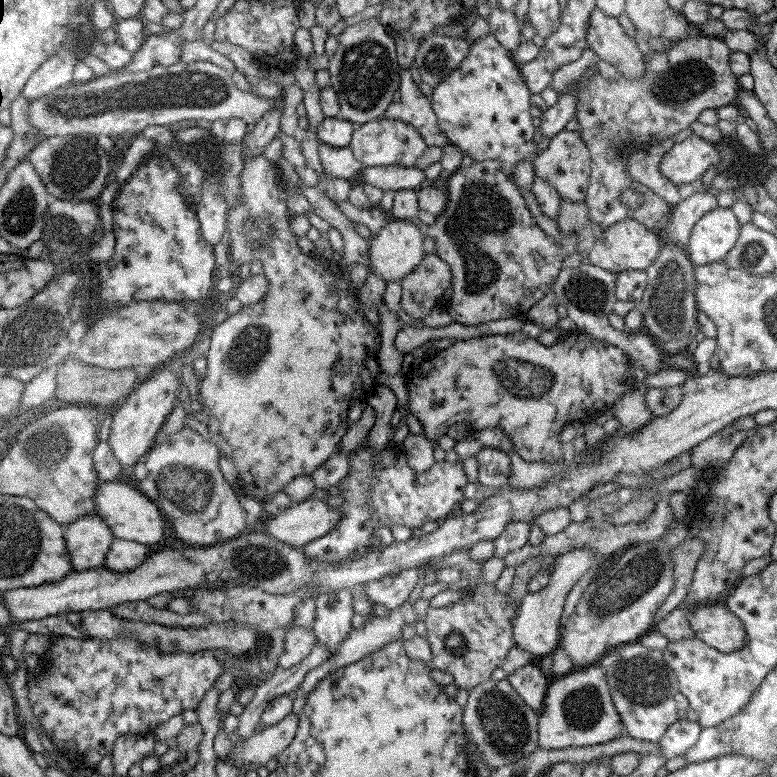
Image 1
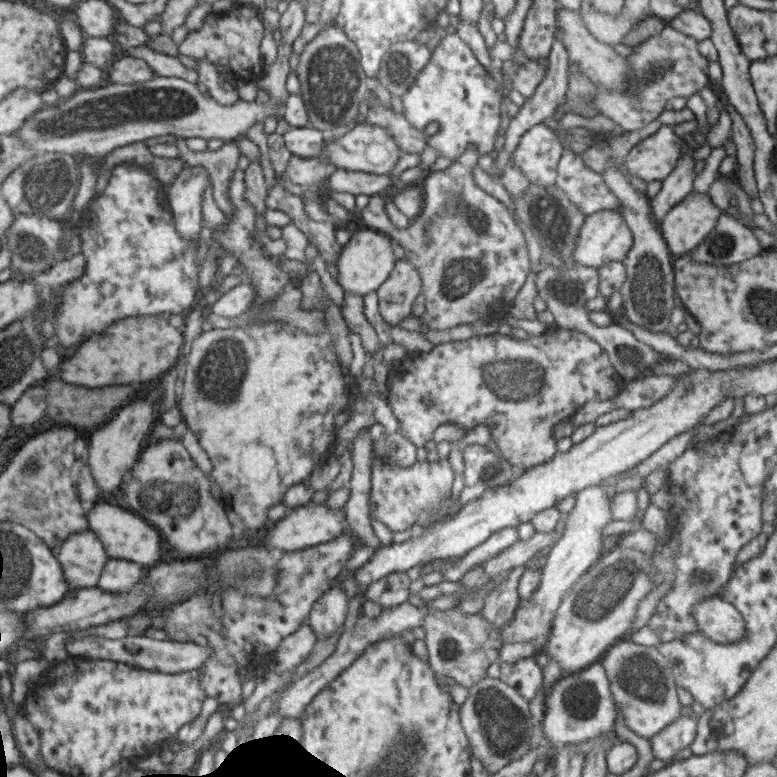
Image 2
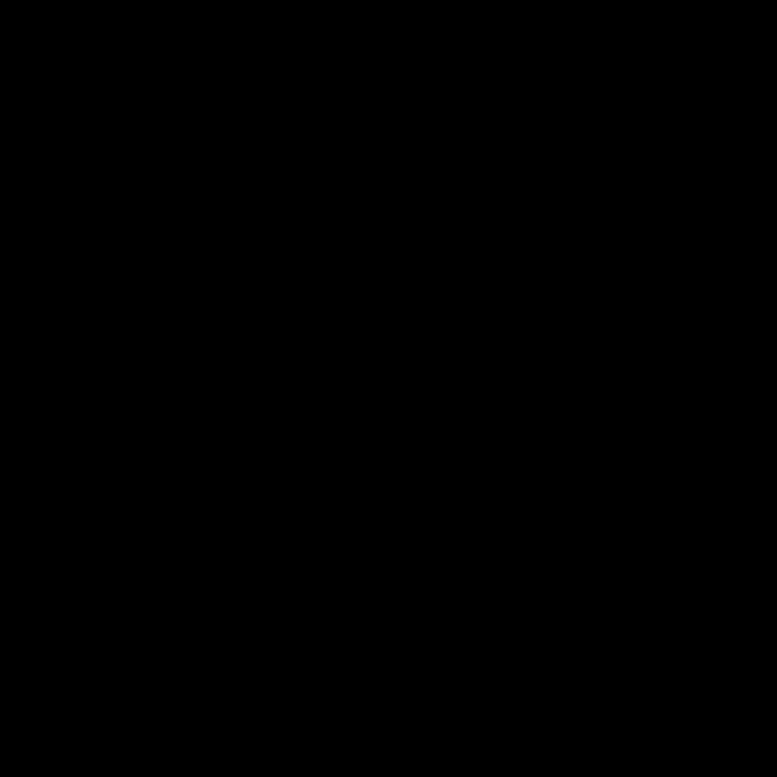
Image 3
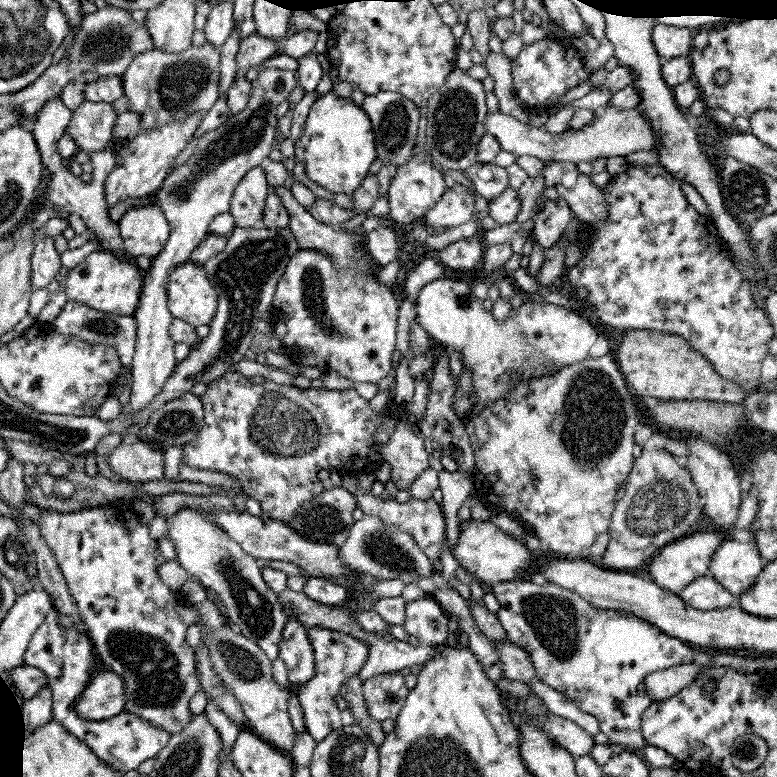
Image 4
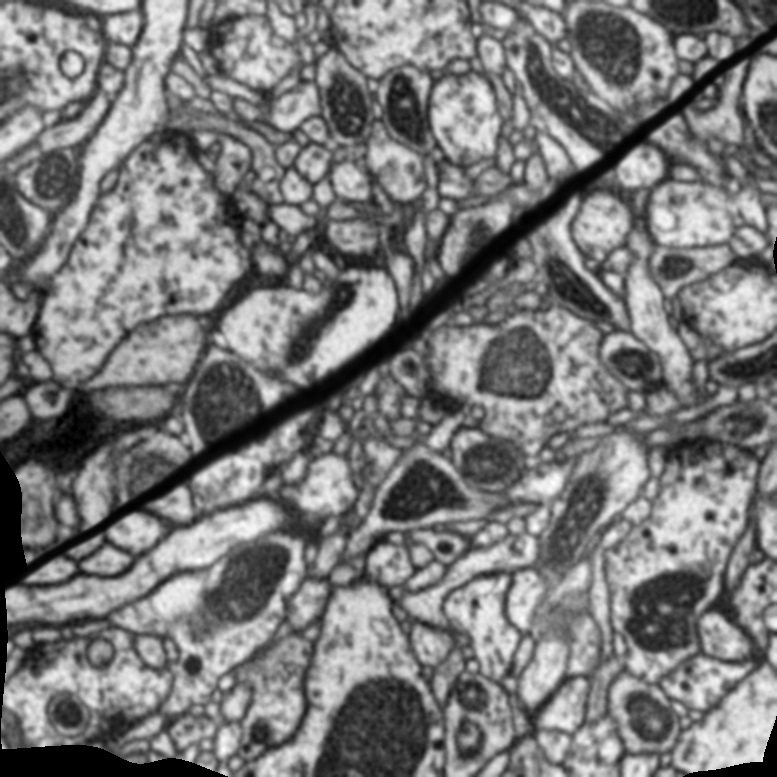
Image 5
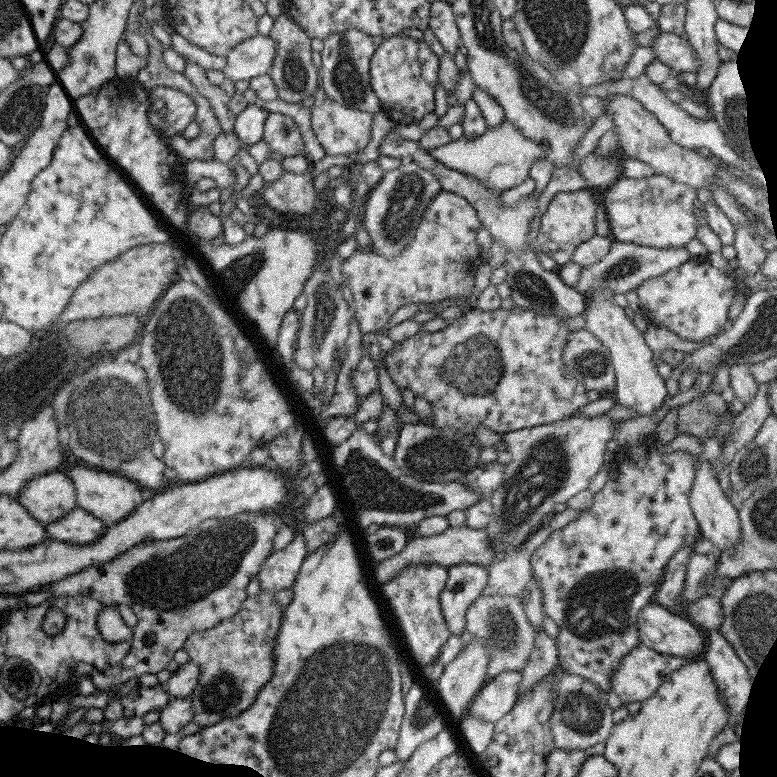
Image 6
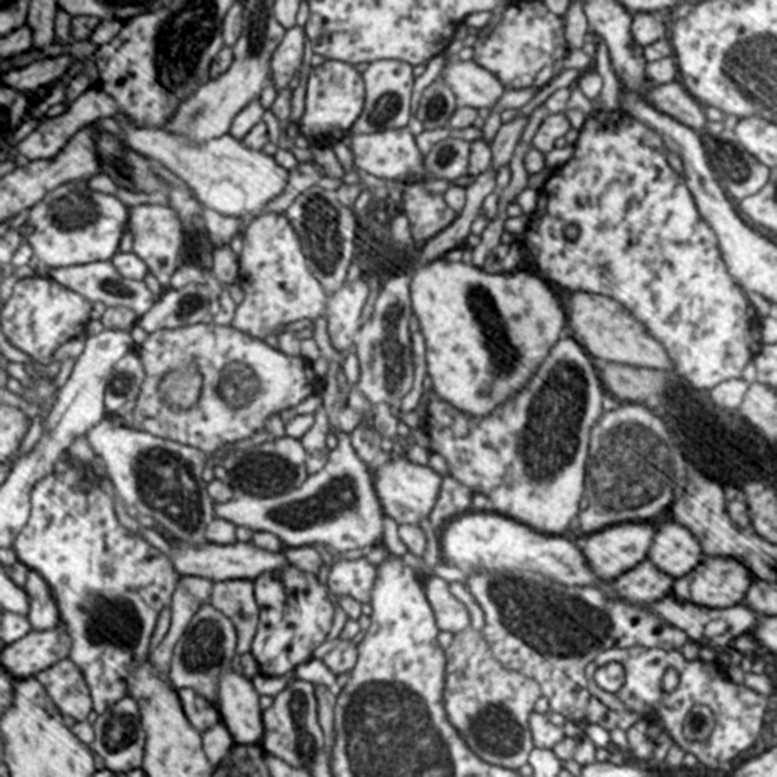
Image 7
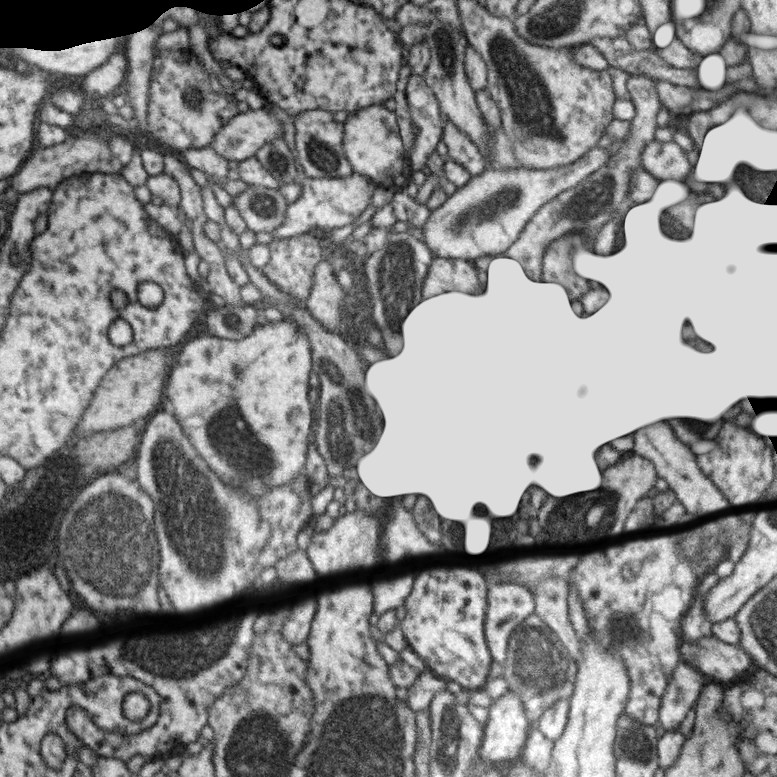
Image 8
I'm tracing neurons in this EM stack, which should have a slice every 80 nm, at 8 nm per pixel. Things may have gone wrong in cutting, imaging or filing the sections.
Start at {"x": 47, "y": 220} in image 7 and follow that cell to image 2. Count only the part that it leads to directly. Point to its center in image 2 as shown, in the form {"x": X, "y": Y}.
{"x": 685, "y": 227}

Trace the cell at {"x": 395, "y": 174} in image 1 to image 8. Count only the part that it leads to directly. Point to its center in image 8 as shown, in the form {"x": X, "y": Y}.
{"x": 261, "y": 209}

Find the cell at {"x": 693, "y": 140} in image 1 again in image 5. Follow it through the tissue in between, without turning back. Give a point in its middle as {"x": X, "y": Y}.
{"x": 640, "y": 165}

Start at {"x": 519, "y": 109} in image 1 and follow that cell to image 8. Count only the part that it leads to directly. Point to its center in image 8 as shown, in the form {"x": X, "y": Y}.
{"x": 371, "y": 141}

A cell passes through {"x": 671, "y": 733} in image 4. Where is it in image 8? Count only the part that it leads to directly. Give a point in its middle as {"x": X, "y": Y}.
{"x": 12, "y": 757}

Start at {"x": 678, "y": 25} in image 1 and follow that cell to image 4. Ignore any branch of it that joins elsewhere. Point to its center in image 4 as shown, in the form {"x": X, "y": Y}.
{"x": 171, "y": 25}

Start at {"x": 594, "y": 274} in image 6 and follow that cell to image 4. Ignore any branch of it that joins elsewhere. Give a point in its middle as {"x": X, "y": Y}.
{"x": 93, "y": 326}

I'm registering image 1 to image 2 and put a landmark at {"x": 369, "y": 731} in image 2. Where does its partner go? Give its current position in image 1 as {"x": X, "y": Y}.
{"x": 371, "y": 725}

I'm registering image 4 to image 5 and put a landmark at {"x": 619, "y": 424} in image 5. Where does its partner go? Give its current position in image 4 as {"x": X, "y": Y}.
{"x": 184, "y": 487}

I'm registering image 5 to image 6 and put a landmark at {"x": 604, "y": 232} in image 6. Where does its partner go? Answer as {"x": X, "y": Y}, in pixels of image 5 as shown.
{"x": 643, "y": 234}

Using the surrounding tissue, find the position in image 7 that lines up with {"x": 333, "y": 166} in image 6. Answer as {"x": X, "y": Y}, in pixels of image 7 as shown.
{"x": 391, "y": 190}

